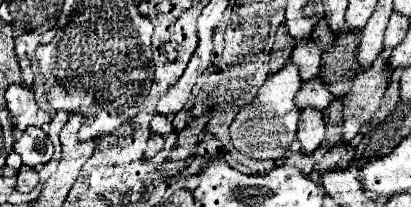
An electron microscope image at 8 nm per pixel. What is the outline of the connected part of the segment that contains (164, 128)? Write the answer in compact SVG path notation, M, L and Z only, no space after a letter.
M154 114L152 122L150 122L150 130L152 130L152 134L168 136L168 134L172 132L172 124L170 124L168 116L162 116L162 114Z

